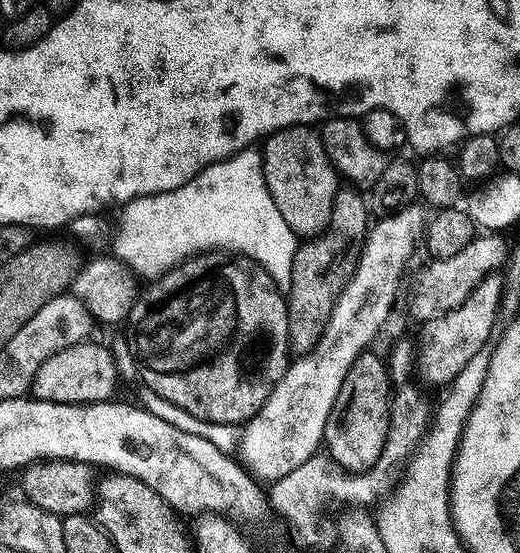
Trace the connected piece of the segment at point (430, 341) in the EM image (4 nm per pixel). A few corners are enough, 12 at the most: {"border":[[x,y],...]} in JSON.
{"border":[[503,281],[426,322],[417,377],[440,387],[491,341]]}

